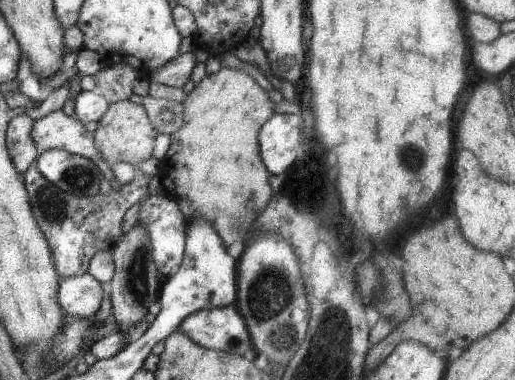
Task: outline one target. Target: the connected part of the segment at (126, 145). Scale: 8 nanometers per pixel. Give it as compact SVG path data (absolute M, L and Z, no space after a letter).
M126 100L109 104L106 113L98 119L97 128L92 132L92 139L96 143L100 157L109 166L120 162L128 163L137 169L142 161L152 157L150 153L152 153L156 135L146 115L145 107Z

